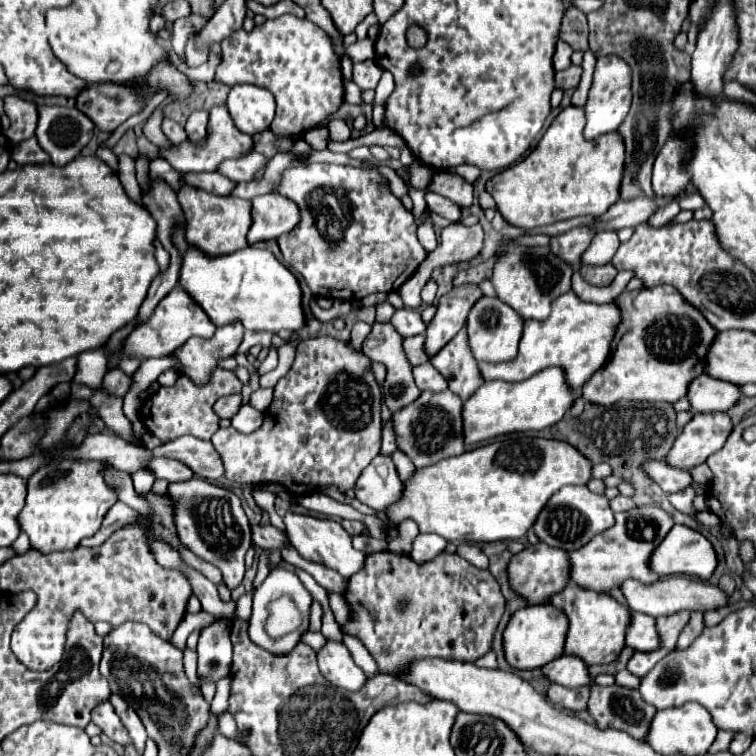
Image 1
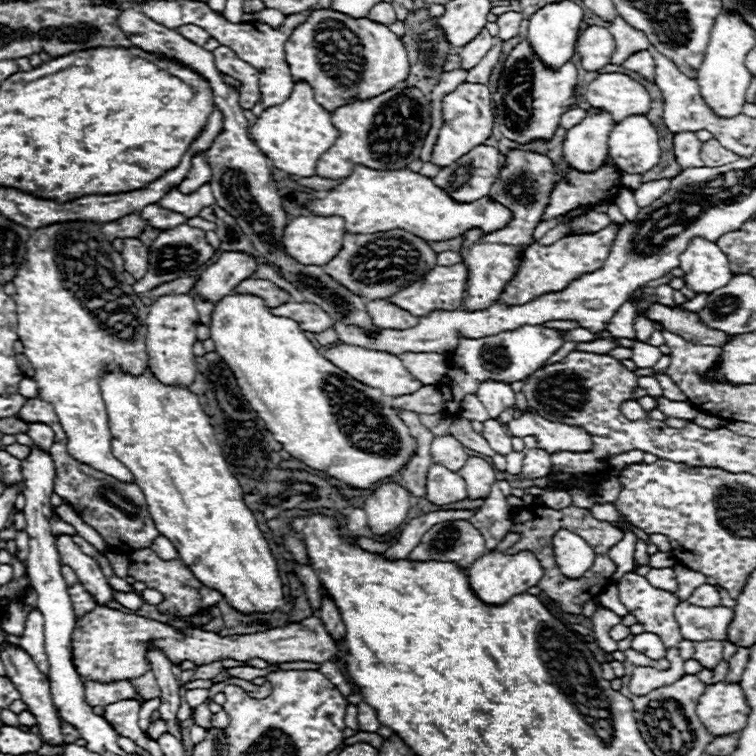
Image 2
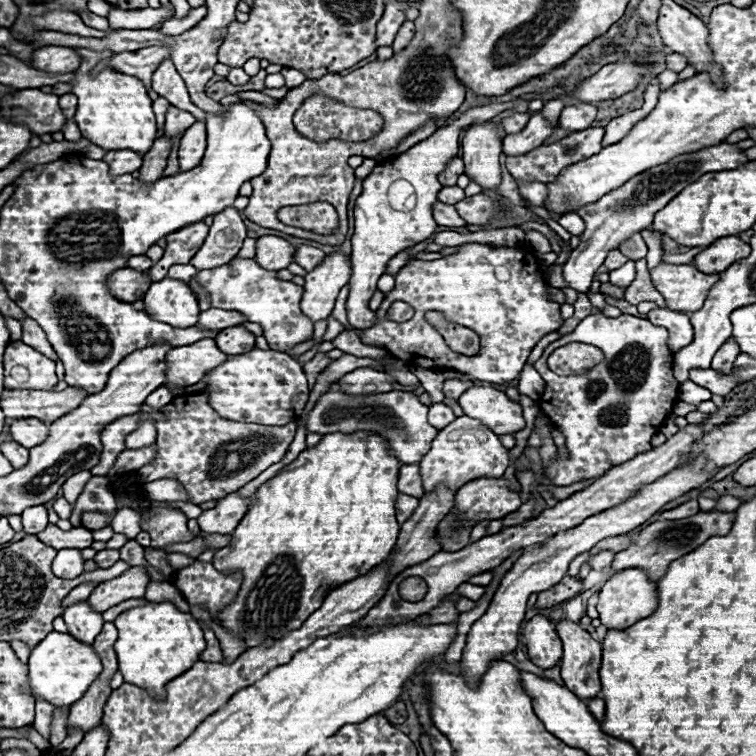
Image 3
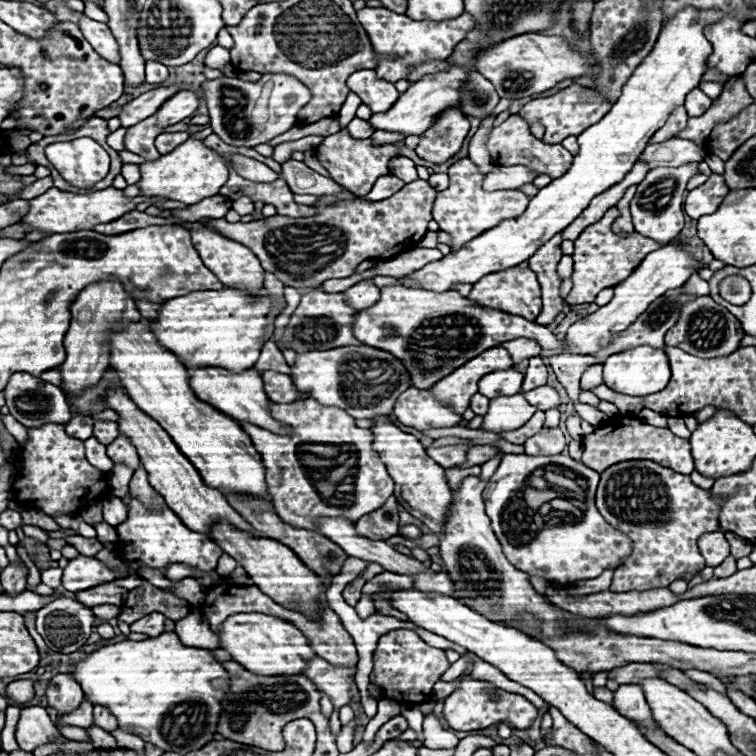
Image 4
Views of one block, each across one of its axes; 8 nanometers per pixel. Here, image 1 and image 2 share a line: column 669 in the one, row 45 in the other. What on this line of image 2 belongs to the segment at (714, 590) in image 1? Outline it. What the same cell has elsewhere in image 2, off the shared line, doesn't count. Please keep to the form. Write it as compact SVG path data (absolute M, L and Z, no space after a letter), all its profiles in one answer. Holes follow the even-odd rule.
M588 26L580 32L576 52L580 54L580 66L586 72L596 72L610 62L610 54L614 52L614 38L608 28Z

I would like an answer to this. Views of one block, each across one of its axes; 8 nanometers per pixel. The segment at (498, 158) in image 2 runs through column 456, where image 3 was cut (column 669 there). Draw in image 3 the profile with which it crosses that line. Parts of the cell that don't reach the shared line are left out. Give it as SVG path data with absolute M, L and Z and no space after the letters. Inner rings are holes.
M722 142L716 146L706 146L704 150L686 152L686 154L680 154L678 158L672 158L670 162L662 166L654 166L634 176L632 180L622 184L618 190L612 190L610 194L602 196L598 202L580 206L578 214L586 222L586 230L580 236L582 238L580 246L572 250L570 258L566 260L562 268L566 286L574 288L576 292L586 292L590 288L594 272L604 264L606 252L614 250L620 242L630 238L634 232L642 232L646 226L650 226L654 214L662 206L666 206L666 202L670 202L670 198L674 198L684 186L688 186L690 182L696 182L702 174L718 172L718 170L734 170L738 166L744 166L746 162L750 162L750 158L736 144Z

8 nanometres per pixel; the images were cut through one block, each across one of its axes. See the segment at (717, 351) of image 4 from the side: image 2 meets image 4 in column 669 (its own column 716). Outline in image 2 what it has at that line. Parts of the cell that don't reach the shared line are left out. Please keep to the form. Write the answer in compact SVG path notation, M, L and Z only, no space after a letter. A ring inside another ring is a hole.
M652 302L646 312L650 320L660 322L666 330L686 338L688 342L702 342L706 346L724 346L730 340L730 336L704 326L698 314L690 314L680 308L668 308L658 302Z

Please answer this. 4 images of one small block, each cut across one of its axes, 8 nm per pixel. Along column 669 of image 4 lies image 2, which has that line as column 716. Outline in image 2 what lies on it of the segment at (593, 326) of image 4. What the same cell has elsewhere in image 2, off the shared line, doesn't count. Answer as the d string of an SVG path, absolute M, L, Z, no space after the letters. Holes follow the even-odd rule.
M694 238L694 242L690 242L690 246L686 248L686 252L680 258L680 268L686 272L686 276L684 276L686 286L696 294L712 294L714 290L726 286L726 282L732 280L728 256L716 244L706 242L702 238Z

